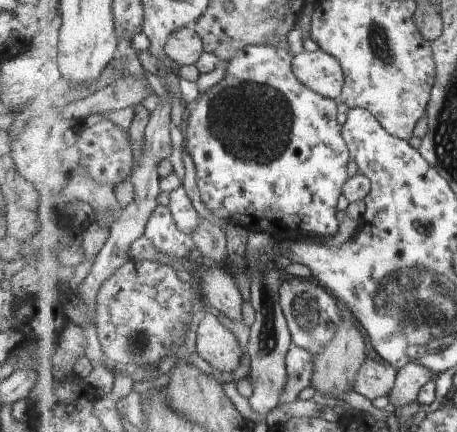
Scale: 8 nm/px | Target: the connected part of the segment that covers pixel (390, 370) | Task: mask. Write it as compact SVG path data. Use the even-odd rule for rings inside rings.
M367 360L355 382L355 391L369 400L388 397L395 388L397 367L377 360Z

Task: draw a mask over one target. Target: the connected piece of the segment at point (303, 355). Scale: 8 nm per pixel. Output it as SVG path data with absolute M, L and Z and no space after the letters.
M292 345L287 357L287 386L281 394L280 403L293 403L299 400L302 391L311 385L314 370L314 356L296 345Z

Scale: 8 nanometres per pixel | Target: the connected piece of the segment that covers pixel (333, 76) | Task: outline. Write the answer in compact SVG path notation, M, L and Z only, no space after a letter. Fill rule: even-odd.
M325 50L295 54L293 71L304 86L317 94L335 101L341 98L346 82L345 74L341 62Z

